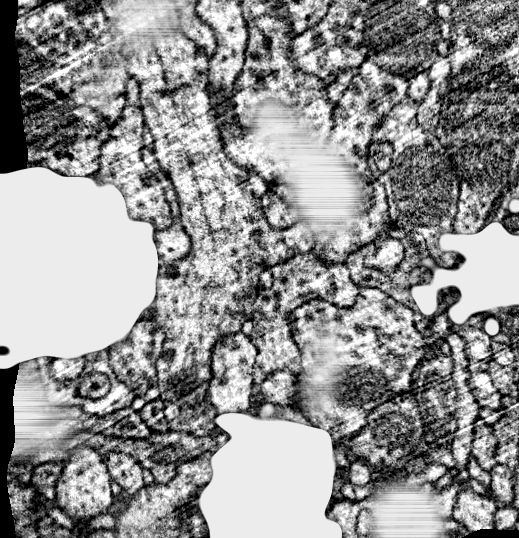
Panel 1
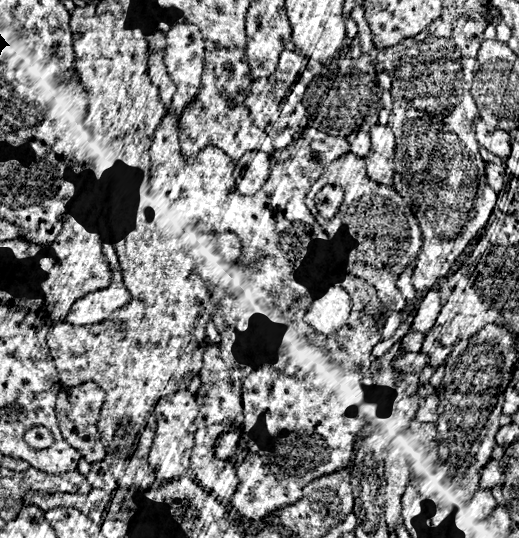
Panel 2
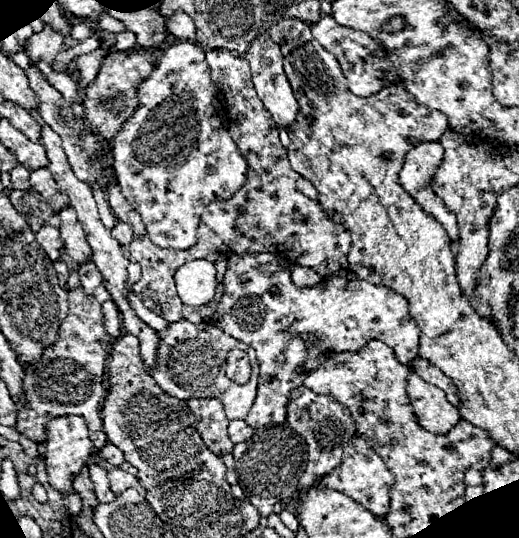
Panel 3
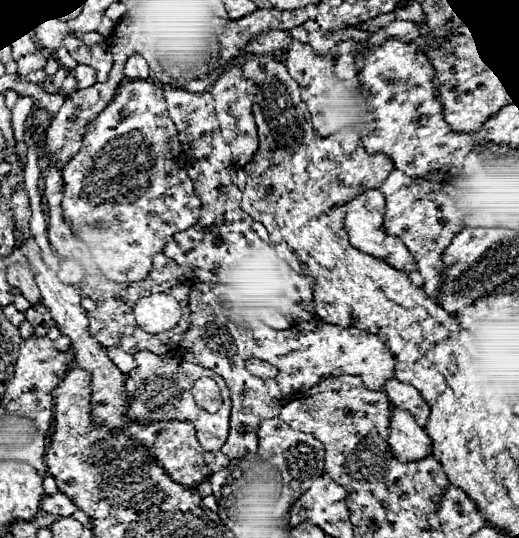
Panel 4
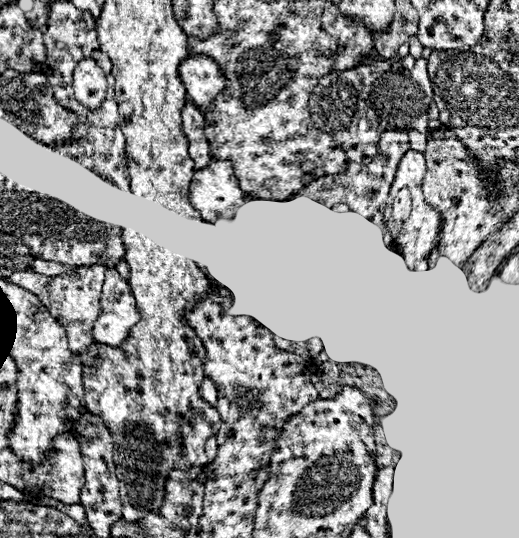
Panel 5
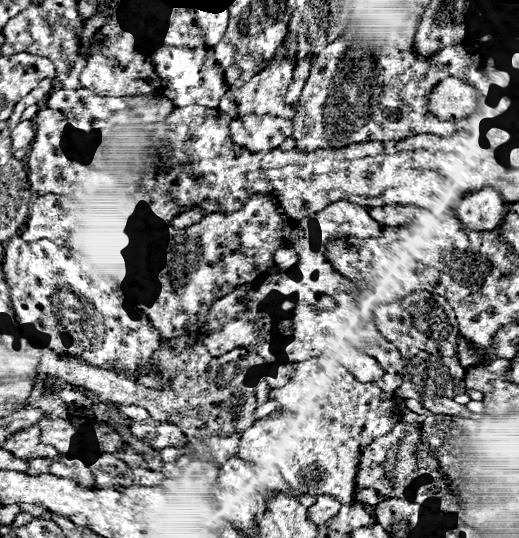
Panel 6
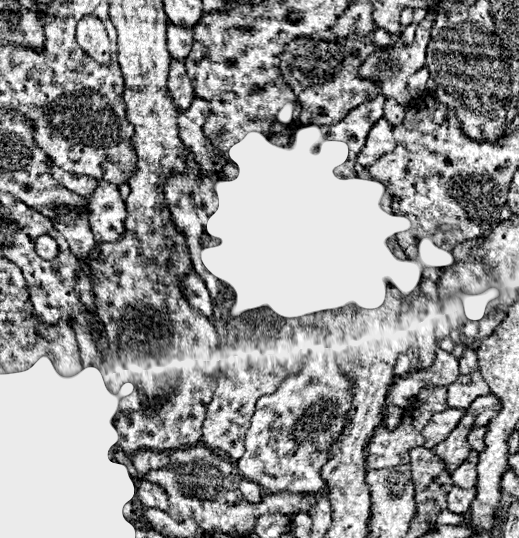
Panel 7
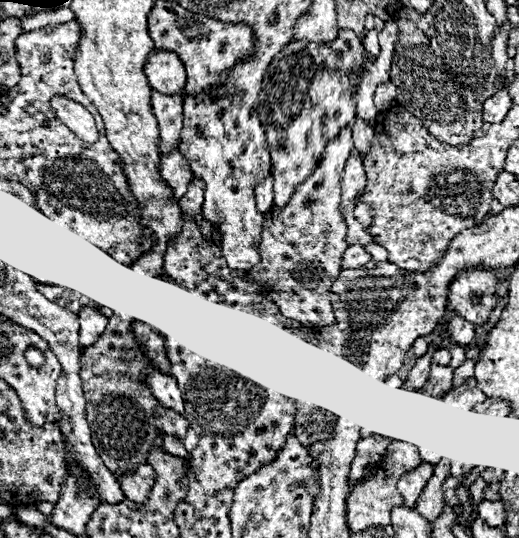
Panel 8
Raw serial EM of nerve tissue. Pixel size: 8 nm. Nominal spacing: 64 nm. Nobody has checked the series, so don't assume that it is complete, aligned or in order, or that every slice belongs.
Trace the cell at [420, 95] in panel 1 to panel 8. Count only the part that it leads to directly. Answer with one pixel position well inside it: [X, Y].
[363, 137]

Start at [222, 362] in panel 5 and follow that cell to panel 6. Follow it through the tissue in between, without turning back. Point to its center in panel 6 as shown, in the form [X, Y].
[171, 278]

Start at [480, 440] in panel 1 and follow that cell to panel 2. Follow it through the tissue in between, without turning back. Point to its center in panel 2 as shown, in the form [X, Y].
[414, 509]

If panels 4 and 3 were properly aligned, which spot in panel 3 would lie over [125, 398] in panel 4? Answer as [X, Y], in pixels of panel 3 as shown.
[166, 365]

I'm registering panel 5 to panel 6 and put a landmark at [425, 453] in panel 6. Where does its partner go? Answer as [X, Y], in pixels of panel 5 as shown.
[475, 97]

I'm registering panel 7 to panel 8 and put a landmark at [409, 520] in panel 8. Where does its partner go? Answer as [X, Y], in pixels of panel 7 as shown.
[432, 460]

